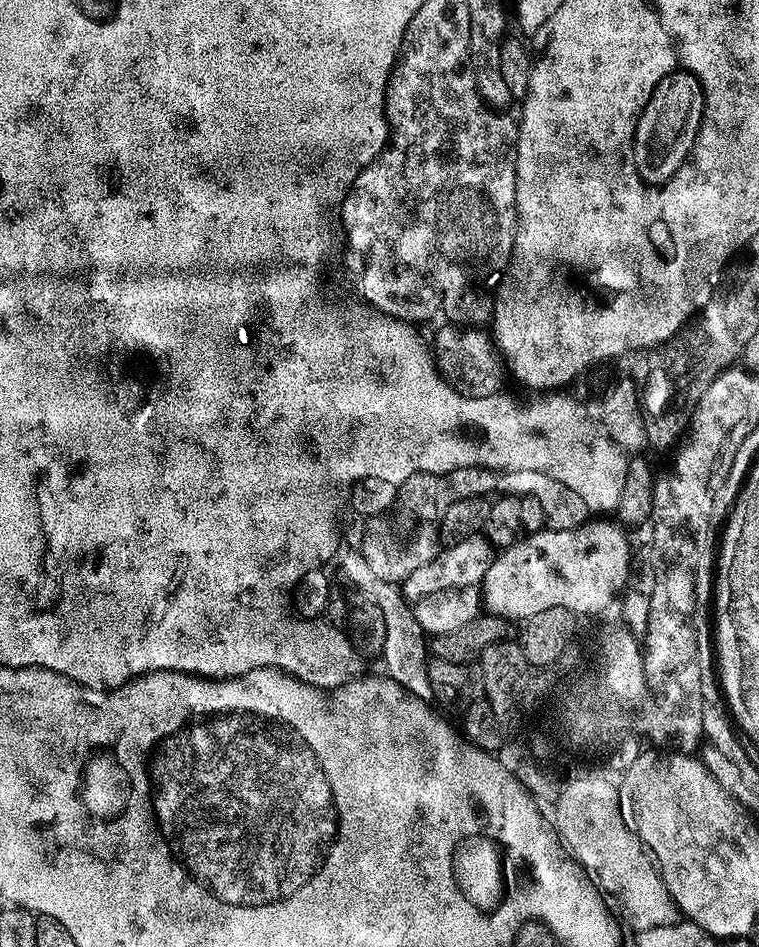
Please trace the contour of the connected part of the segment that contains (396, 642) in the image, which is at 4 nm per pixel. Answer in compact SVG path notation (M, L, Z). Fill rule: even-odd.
M341 545L337 549L335 561L343 576L355 587L353 588L359 595L370 598L378 610L382 612L384 638L383 654L380 657L385 664L383 671L385 675L399 685L405 692L426 702L432 697L430 684L428 680L428 650L426 647L426 638L414 616L410 613L409 607L405 602L403 595L391 584L383 583L381 579L375 577L370 572L370 566L366 560L359 554L359 549L352 546Z

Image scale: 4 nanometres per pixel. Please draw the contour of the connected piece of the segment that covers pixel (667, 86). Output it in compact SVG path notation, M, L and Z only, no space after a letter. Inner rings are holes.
M677 70L666 74L656 83L646 106L640 111L638 126L634 130L634 142L632 143L632 157L634 158L636 174L645 185L667 185L678 169L687 162L689 156L692 155L692 147L700 129L700 119L703 116L704 91L694 73Z

